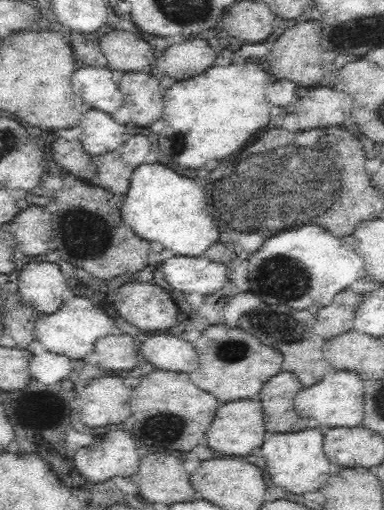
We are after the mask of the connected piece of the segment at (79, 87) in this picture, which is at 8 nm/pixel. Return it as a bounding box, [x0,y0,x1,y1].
[70,66,123,115]

